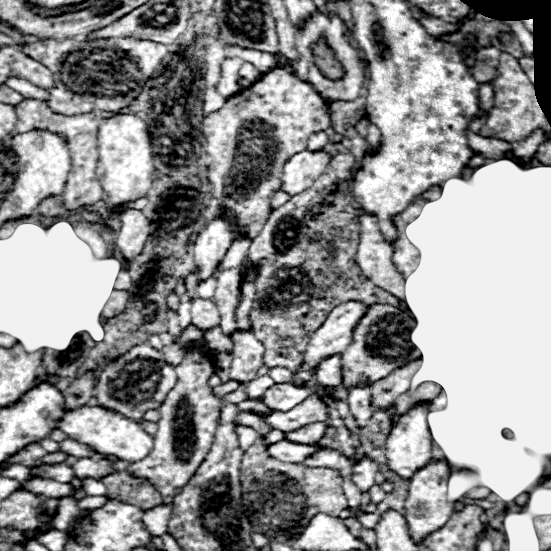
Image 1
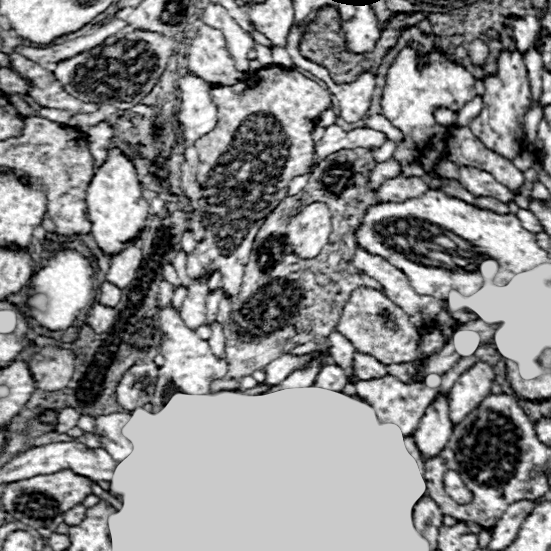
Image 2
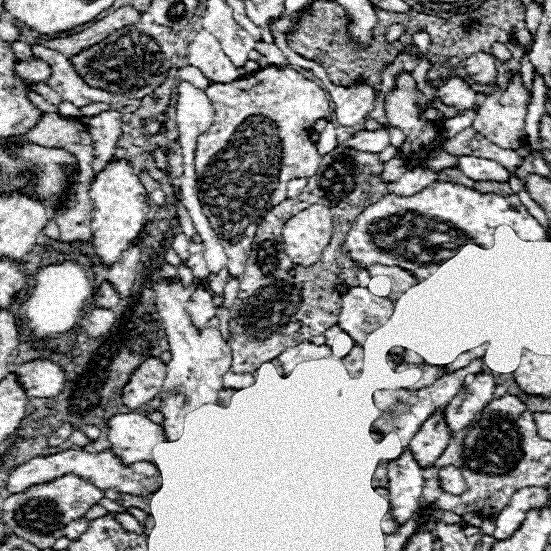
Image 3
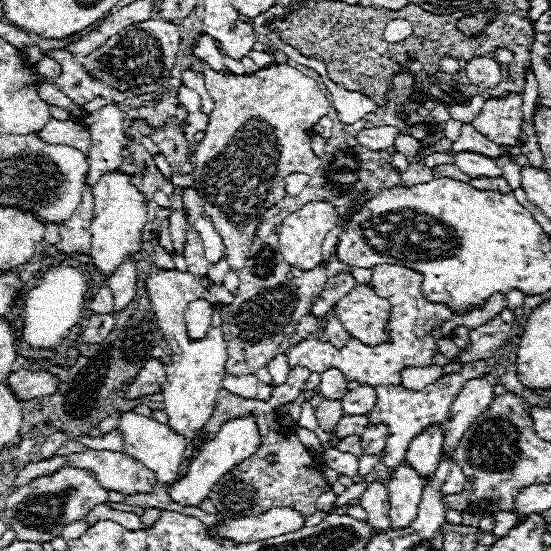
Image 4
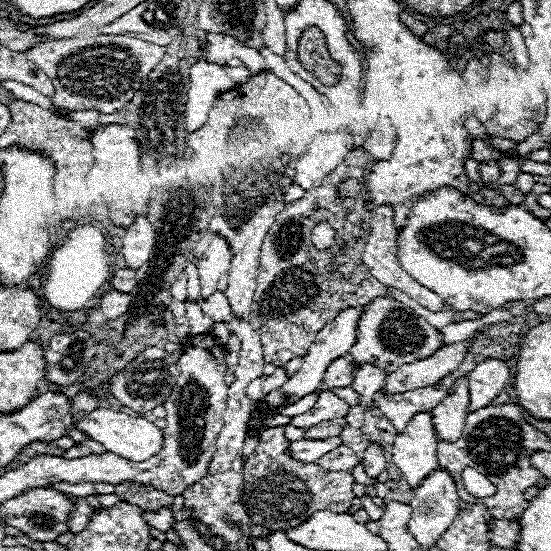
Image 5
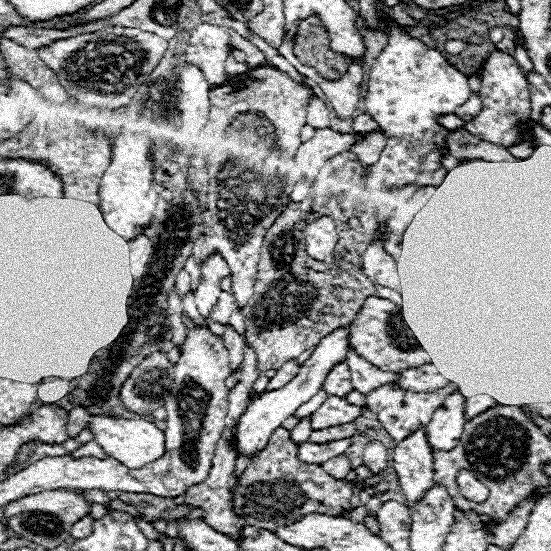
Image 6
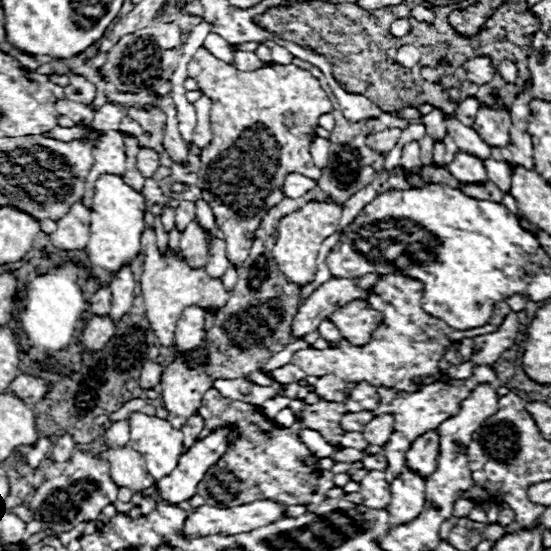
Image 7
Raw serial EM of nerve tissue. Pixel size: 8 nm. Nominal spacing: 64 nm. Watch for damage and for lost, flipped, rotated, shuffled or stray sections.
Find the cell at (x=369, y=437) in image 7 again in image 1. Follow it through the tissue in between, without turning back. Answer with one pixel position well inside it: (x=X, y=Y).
(x=364, y=473)

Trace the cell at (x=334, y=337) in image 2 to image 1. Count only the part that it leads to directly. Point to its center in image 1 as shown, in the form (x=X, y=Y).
(x=359, y=399)

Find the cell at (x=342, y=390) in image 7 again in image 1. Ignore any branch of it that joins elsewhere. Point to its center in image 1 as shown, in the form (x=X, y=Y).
(x=329, y=373)

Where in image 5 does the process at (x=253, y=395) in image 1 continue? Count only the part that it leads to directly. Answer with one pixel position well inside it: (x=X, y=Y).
(x=278, y=380)

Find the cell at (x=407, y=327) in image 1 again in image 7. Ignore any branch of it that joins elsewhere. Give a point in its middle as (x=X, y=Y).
(x=356, y=321)

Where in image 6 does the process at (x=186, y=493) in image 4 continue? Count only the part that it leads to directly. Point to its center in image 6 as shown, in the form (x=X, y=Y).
(x=266, y=413)

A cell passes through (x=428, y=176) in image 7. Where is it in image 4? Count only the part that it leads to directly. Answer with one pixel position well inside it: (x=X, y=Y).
(x=447, y=171)

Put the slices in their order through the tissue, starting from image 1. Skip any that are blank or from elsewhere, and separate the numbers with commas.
1, 5, 6, 2, 3, 4, 7

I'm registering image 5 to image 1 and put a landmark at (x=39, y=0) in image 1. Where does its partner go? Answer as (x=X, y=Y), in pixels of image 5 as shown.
(x=31, y=2)

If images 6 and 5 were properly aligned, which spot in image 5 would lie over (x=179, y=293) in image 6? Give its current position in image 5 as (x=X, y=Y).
(x=179, y=289)

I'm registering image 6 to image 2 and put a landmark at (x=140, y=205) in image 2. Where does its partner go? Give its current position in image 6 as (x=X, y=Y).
(x=150, y=200)

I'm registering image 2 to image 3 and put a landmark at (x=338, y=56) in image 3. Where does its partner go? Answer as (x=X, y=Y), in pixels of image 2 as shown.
(x=342, y=57)

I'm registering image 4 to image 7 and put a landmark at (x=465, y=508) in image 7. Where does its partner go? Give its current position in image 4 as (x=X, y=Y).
(x=460, y=514)

